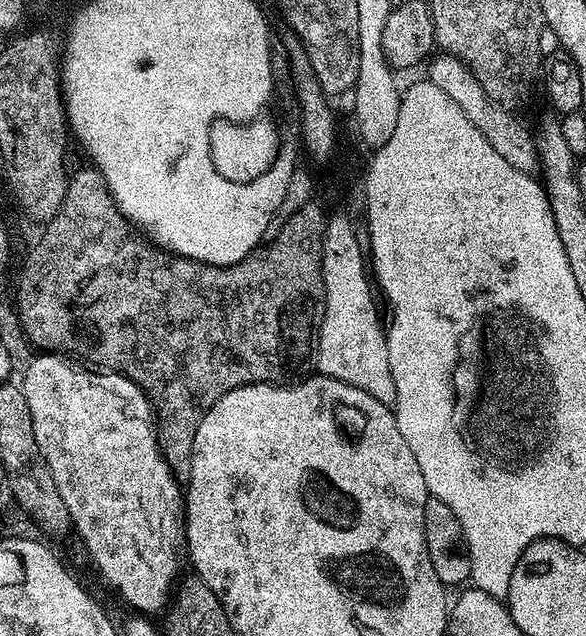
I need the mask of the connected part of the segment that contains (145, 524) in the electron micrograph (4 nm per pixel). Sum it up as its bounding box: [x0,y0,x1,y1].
[22,355,186,615]

